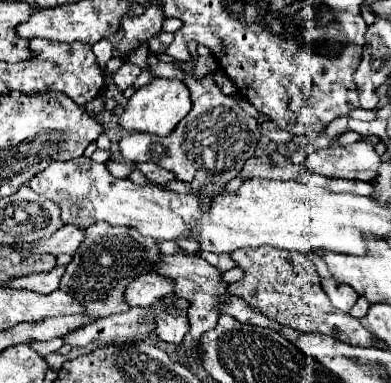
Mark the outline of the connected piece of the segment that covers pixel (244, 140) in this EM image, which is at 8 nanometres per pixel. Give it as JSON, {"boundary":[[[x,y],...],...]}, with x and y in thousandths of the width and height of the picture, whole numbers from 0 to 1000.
{"boundary":[[[440,159],[450,180],[471,185],[471,217],[491,248],[486,295],[455,321],[450,342],[414,363],[409,352],[363,352],[363,347],[322,347],[307,363],[307,394],[322,420],[363,426],[404,426],[409,436],[440,446],[455,467],[496,473],[496,499],[512,499],[522,514],[558,509],[573,493],[573,478],[598,467],[629,415],[650,405],[650,389],[665,363],[660,316],[639,305],[629,290],[609,279],[609,269],[573,248],[547,211],[547,191],[537,185],[522,201],[496,196],[501,159]]]}

